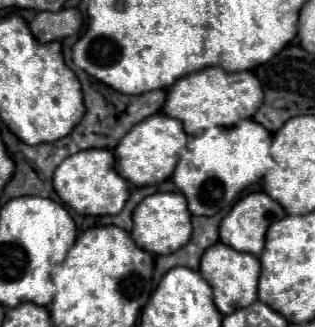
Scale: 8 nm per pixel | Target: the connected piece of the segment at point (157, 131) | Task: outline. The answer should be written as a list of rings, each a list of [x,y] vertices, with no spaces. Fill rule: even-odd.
[[[166,113],[150,115],[138,125],[134,125],[114,149],[118,173],[138,187],[162,183],[168,177],[172,177],[172,169],[176,167],[176,161],[186,141],[188,141],[188,135],[184,133],[184,127],[180,125],[180,121],[176,121],[174,117],[168,117]]]

